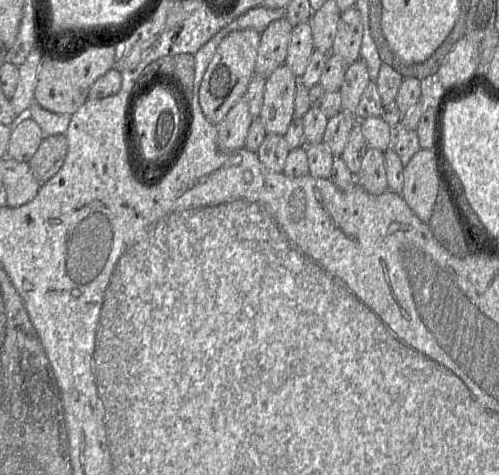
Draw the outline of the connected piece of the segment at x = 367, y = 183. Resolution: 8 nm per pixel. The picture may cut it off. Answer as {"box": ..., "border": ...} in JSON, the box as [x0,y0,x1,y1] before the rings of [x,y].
{"box":[356,147,388,195],"border":[[[369,147],[356,175],[357,184],[374,195],[382,194],[388,190],[384,153]]]}

